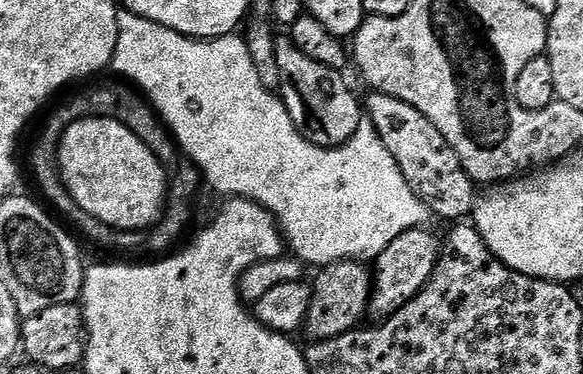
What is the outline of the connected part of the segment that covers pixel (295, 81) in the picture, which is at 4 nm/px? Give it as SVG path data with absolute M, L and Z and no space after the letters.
M292 37L277 38L277 63L281 84L279 97L287 108L297 131L309 142L317 146L335 147L349 142L363 120L363 106L353 95L353 90L341 79L341 70L327 68L311 56L303 56Z

